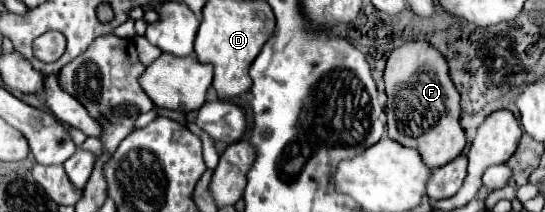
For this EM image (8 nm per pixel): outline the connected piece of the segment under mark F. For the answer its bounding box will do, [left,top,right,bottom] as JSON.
[385,42,465,170]

